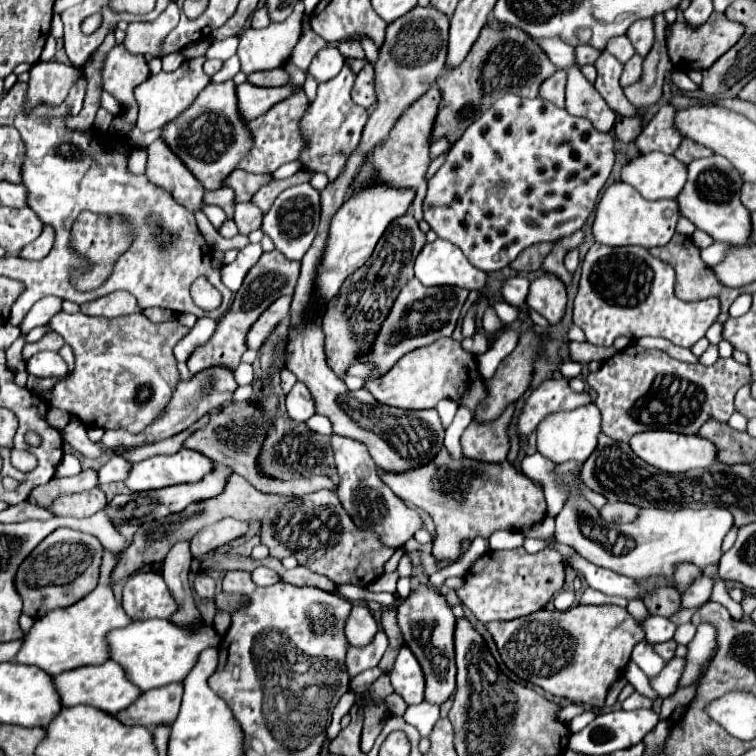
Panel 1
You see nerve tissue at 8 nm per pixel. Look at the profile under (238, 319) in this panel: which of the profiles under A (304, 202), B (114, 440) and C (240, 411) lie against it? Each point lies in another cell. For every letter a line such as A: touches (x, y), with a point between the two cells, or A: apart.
A: touches (286, 257)
B: touches (215, 365)
C: apart

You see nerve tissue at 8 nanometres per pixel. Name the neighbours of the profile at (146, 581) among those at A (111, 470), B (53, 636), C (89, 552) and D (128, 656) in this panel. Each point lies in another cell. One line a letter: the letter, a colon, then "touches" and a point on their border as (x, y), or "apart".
A: apart
B: touches (126, 613)
C: apart
D: touches (151, 618)

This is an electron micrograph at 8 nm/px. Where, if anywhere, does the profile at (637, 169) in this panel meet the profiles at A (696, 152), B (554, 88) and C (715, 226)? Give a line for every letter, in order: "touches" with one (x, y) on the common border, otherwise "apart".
A: touches (679, 160)
B: apart
C: touches (684, 182)

